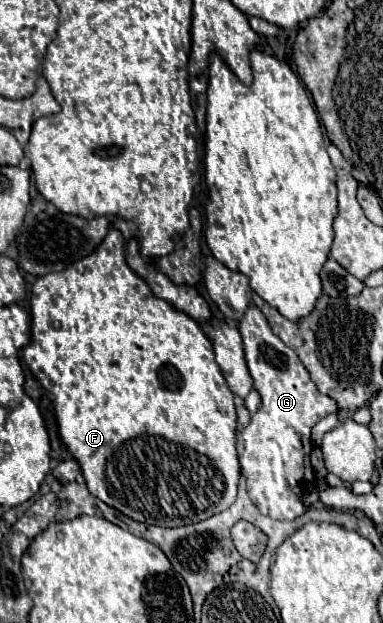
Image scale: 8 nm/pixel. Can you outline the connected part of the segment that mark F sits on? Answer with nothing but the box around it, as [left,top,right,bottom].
[22,228,240,528]

